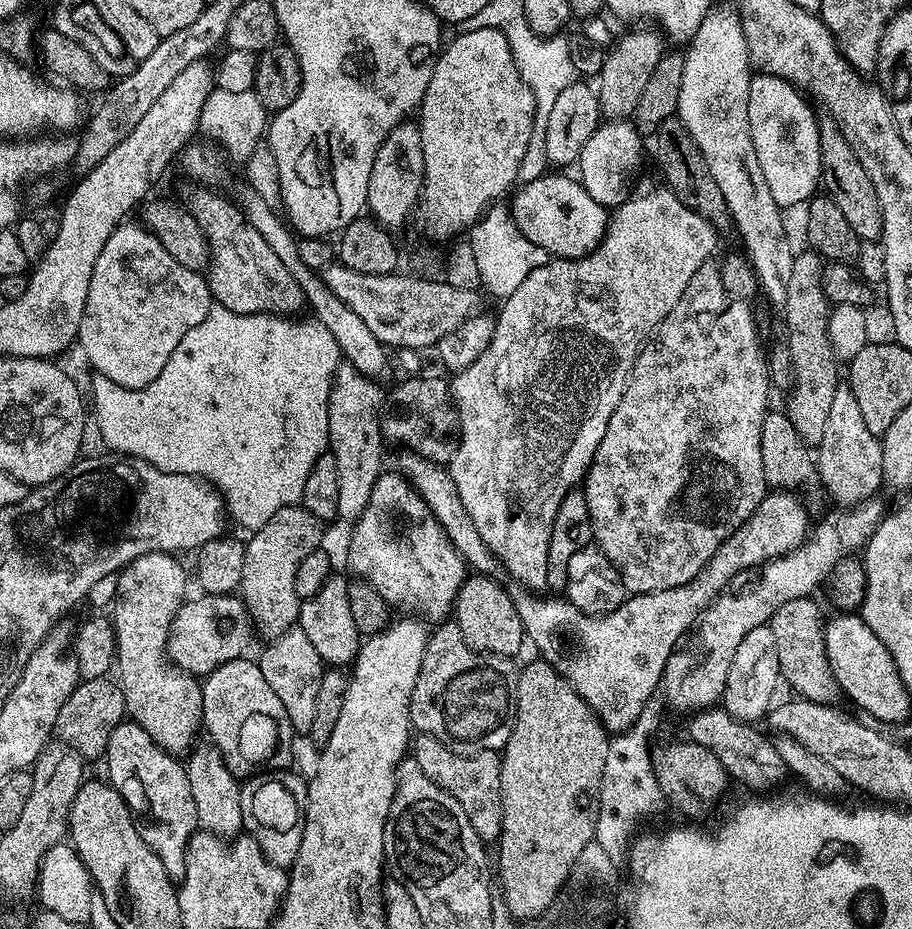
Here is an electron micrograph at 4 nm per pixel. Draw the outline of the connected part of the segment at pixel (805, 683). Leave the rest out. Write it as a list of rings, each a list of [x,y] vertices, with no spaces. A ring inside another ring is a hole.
[[[803,596],[794,598],[794,602],[778,606],[770,621],[770,627],[775,637],[775,645],[778,646],[778,664],[783,683],[788,683],[799,699],[835,705],[838,689],[834,674],[830,670],[830,662],[826,658],[826,616],[820,613],[820,608],[814,601],[815,599]]]

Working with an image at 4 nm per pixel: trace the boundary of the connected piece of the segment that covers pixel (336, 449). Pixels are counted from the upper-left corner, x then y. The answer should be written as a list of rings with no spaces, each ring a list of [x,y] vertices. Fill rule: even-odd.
[[[347,362],[341,363],[332,379],[329,394],[328,448],[334,454],[338,470],[336,515],[341,521],[344,519],[354,522],[362,514],[362,510],[366,510],[366,502],[370,502],[370,490],[374,490],[374,482],[378,482],[385,467],[385,438],[380,432],[382,392],[380,396],[378,385],[380,384],[375,379],[368,379]]]

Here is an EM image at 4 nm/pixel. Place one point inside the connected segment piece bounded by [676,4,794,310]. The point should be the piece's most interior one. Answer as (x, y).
(713, 100)

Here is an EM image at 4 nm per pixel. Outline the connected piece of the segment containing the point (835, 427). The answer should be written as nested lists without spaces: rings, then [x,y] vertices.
[[[837,388],[830,406],[830,418],[826,421],[826,434],[822,434],[822,442],[814,452],[819,483],[824,483],[825,490],[840,503],[837,505],[860,504],[881,491],[884,475],[880,441],[881,437],[870,434],[851,388]]]

